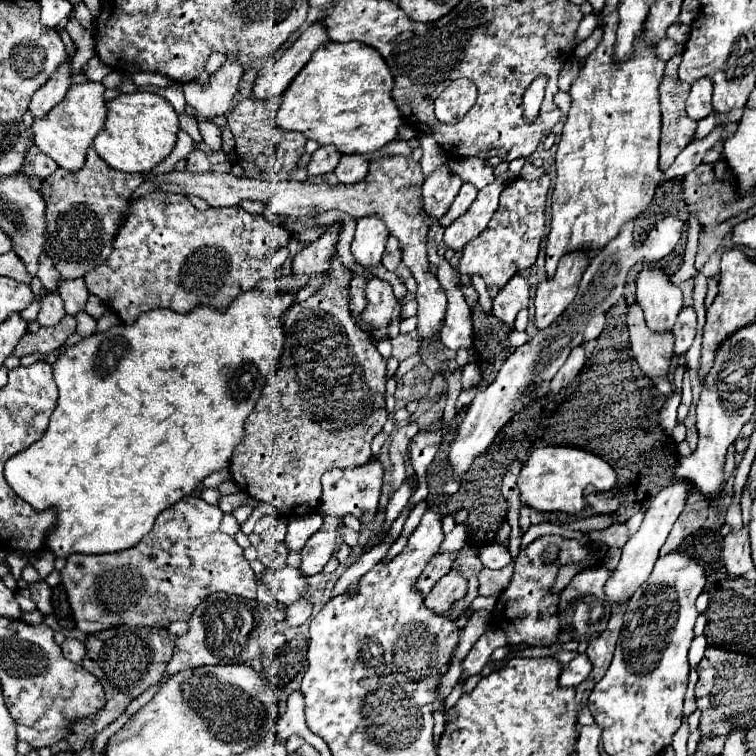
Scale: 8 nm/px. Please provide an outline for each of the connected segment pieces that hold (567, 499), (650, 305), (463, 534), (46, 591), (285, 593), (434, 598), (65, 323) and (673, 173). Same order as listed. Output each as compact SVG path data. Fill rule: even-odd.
M539 447L535 449L529 455L517 479L519 479L519 491L521 491L521 505L531 507L535 511L543 511L543 513L561 511L569 515L577 515L583 511L585 487L593 485L597 491L607 493L617 483L617 475L607 461L583 449L575 449L575 447Z
M647 265L637 275L637 305L643 309L645 323L651 331L671 331L683 307L683 295L681 295L681 289L663 271L663 267Z
M464 523L456 524L454 529L445 535L437 553L459 552L469 536L469 529Z
M37 581L37 583L29 583L29 591L31 591L31 597L37 605L37 609L43 613L43 615L51 615L51 589L45 581Z
M289 565L281 569L271 569L271 571L265 569L263 579L267 587L271 589L273 597L283 605L291 605L307 597L307 579L299 577L299 571Z
M449 571L425 597L425 605L437 615L445 615L451 609L451 603L465 597L465 593L467 593L467 579L461 577L457 571Z
M65 315L61 319L61 323L51 329L45 327L45 329L39 329L37 333L27 333L15 347L15 355L23 357L29 353L51 353L51 351L59 349L67 341L69 335L75 333L75 327L77 327L75 317Z
M715 127L705 139L693 139L685 149L683 153L679 153L679 157L675 159L675 163L663 173L663 181L669 181L669 179L675 179L675 177L685 177L687 173L691 173L703 159L705 151L711 149L719 137L721 137L721 131L723 127Z

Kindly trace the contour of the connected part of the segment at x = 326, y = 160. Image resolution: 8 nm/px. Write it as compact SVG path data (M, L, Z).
M325 145L325 147L319 147L315 153L313 153L313 159L307 167L307 171L311 175L325 175L325 173L331 173L337 163L341 159L341 153L337 151L335 145Z

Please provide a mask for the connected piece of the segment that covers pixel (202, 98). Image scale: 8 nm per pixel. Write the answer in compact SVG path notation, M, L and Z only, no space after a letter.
M227 55L223 67L217 73L213 73L205 85L183 83L181 89L185 93L187 103L197 109L197 119L225 115L229 111L229 101L237 93L241 75L243 75L241 61L233 55Z

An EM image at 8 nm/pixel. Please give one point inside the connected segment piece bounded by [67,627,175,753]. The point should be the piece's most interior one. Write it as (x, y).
(128, 660)

